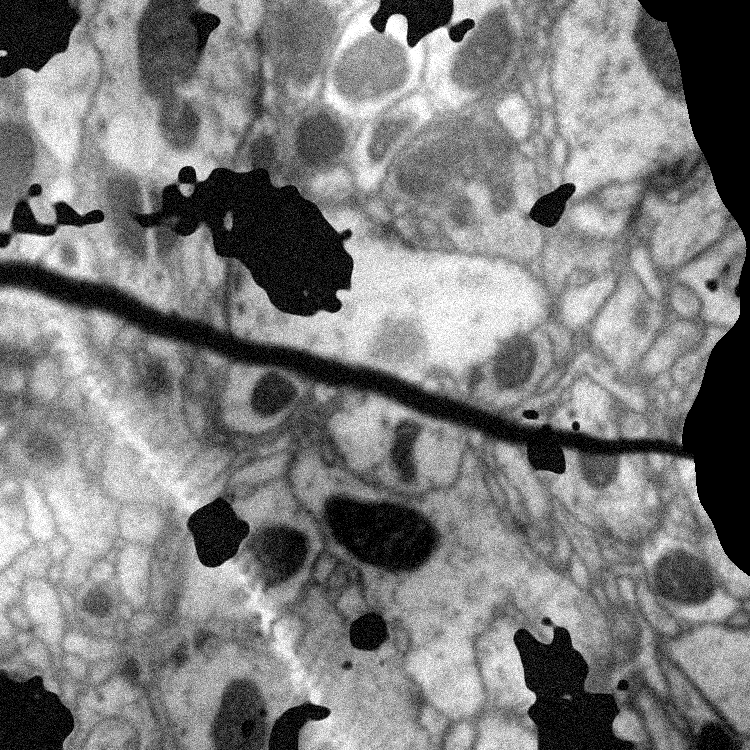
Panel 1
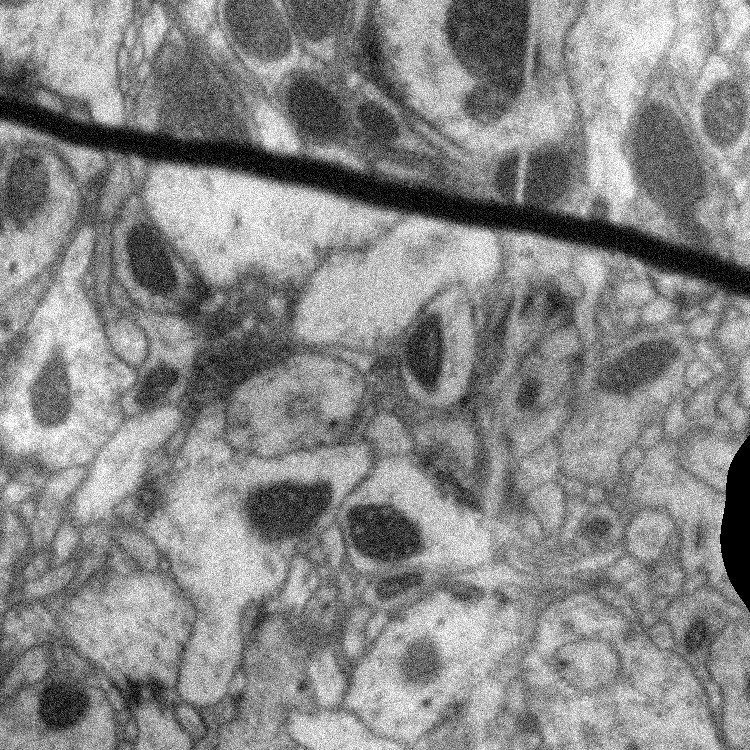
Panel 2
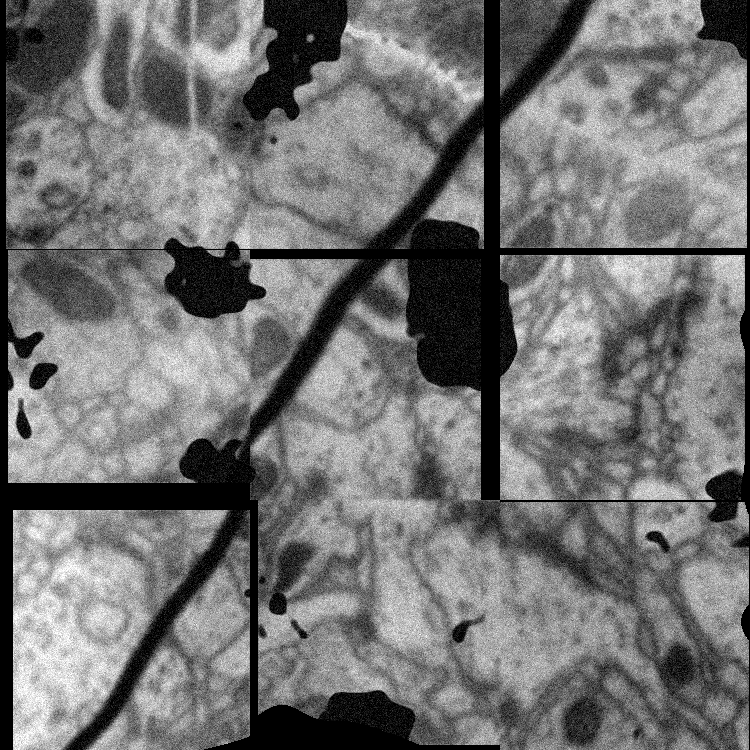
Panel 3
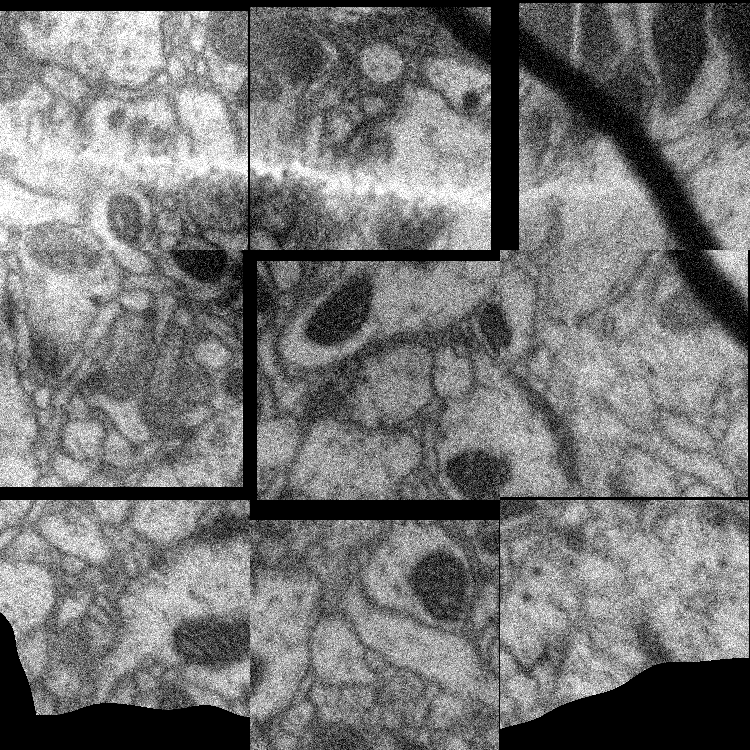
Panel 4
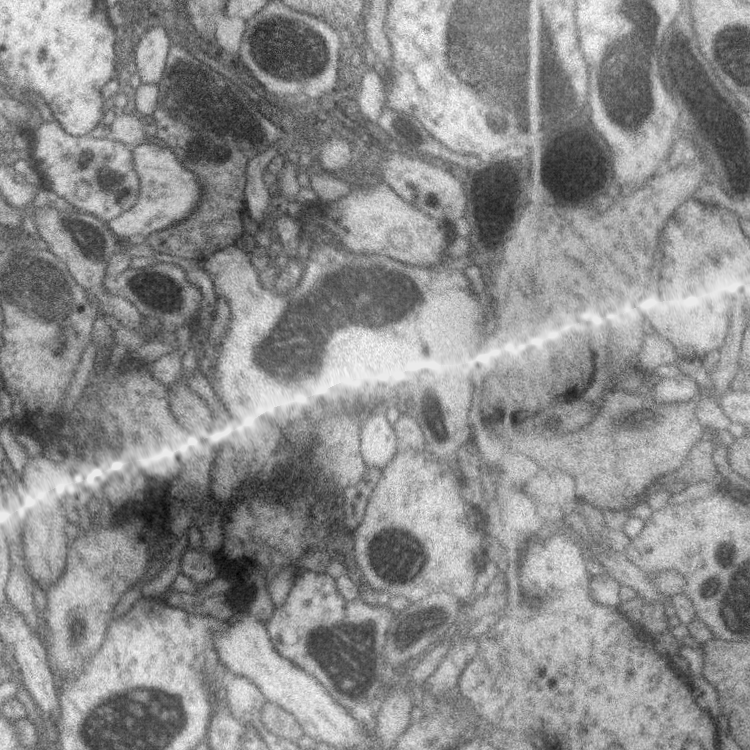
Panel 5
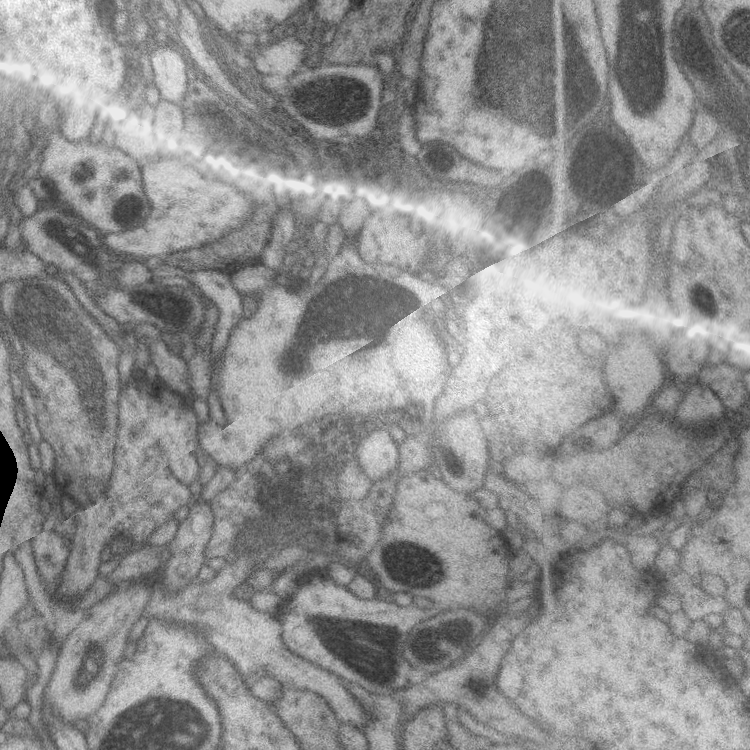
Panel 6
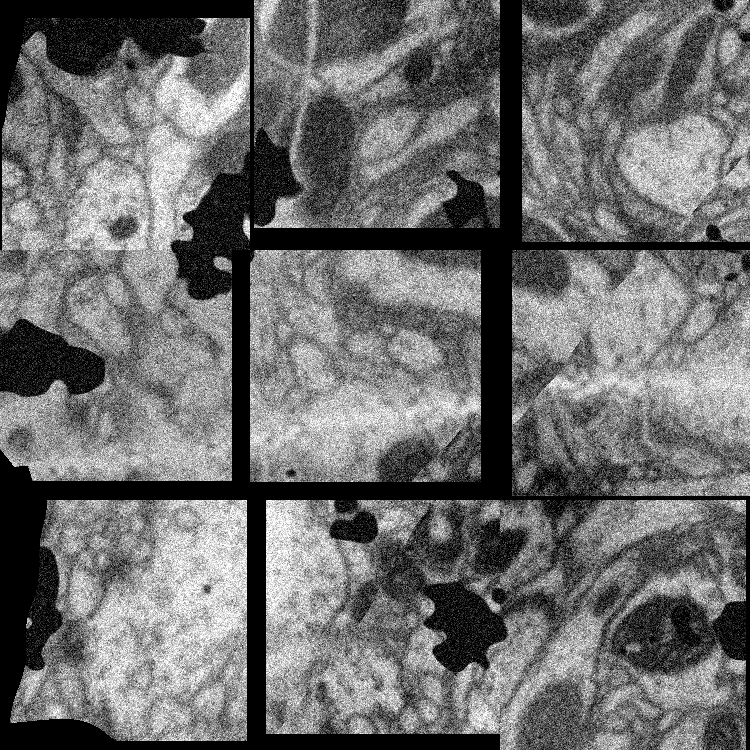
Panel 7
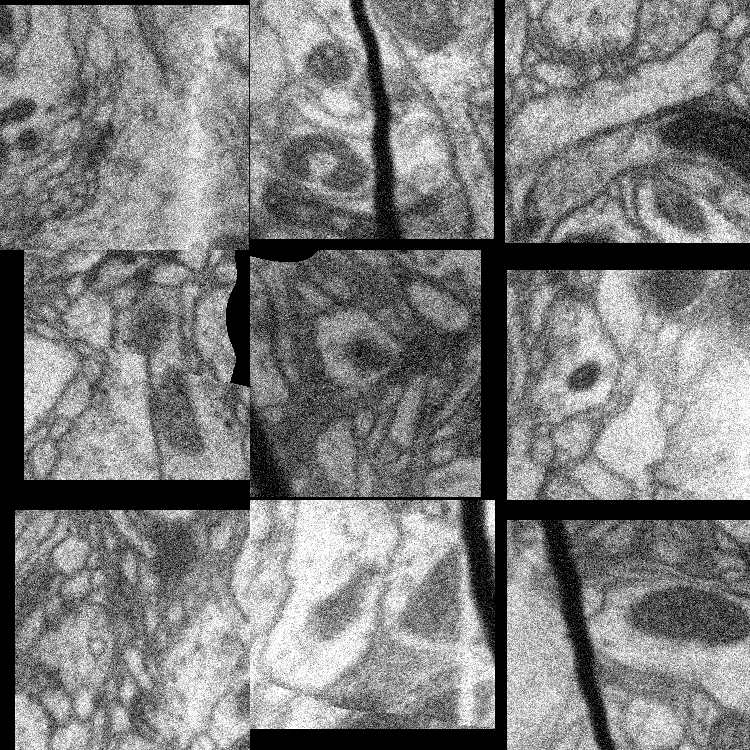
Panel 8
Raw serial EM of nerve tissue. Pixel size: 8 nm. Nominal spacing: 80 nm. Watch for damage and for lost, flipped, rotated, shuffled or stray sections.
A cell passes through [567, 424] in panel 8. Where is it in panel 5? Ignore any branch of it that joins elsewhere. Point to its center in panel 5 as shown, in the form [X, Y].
[655, 351]

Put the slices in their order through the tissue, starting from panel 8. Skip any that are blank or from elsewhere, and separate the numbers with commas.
8, 7, 6, 5, 4, 3, 2, 1

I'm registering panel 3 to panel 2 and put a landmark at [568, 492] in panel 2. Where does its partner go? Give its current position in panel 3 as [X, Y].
[108, 414]

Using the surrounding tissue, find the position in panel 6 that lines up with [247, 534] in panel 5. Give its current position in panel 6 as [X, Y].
[249, 546]

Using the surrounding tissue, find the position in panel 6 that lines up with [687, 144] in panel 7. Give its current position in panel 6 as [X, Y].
[192, 189]

